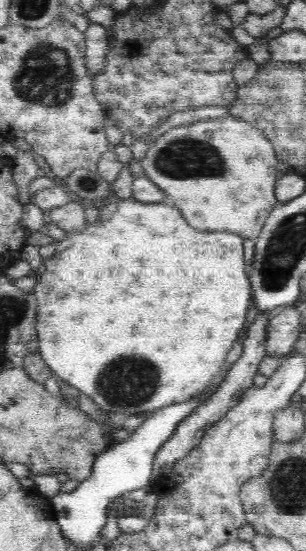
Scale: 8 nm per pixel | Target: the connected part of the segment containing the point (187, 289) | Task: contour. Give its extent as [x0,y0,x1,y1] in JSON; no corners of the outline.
[32,199,252,416]

